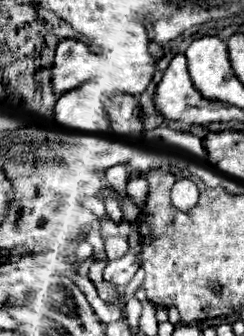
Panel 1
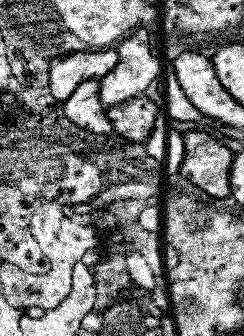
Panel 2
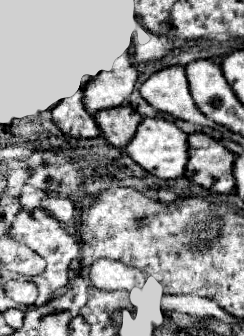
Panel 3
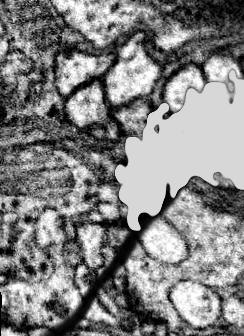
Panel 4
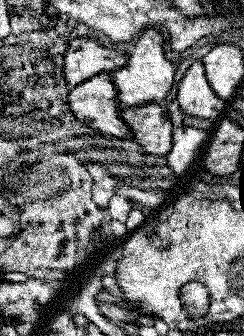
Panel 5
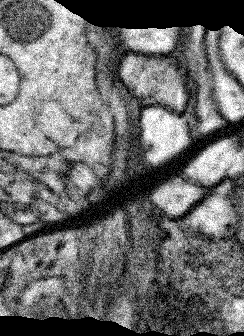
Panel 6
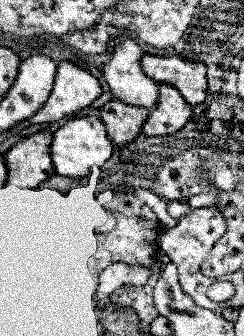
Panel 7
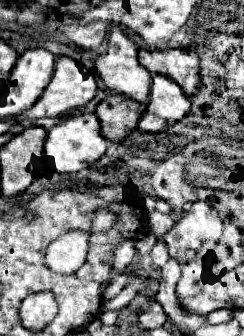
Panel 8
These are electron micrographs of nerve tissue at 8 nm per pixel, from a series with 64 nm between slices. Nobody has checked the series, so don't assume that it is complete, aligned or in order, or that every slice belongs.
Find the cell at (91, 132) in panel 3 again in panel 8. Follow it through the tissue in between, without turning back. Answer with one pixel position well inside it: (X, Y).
(166, 104)

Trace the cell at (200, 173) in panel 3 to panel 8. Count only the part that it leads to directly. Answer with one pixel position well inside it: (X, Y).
(21, 158)

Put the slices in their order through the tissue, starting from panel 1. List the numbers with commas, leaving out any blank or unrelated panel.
1, 5, 6, 4, 8, 2, 7, 3

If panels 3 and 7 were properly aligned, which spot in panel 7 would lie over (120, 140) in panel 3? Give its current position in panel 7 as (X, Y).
(123, 140)

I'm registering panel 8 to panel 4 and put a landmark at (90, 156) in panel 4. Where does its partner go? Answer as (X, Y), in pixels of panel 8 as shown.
(162, 148)

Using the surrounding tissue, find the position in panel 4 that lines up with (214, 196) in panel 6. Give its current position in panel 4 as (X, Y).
(98, 67)

